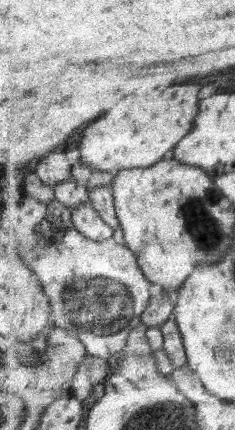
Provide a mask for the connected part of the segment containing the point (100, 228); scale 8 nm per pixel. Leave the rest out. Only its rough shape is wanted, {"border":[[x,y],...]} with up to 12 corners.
{"border":[[91,201],[71,211],[74,228],[89,239],[103,241],[114,229]]}

